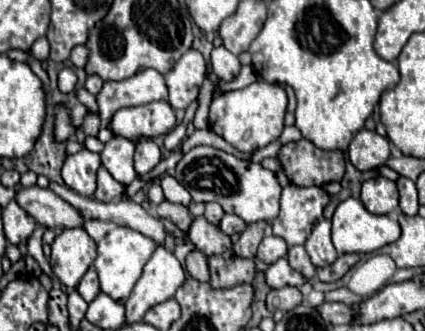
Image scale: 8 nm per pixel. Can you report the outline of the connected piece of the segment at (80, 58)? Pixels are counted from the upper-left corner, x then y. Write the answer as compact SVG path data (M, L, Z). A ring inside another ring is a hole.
M76 46L70 54L70 62L76 66L76 68L84 68L84 64L88 62L88 46Z

